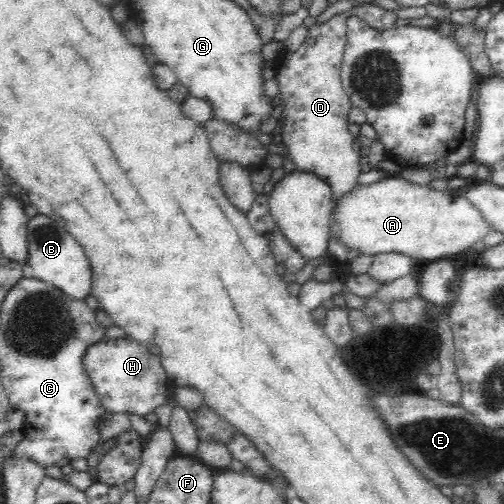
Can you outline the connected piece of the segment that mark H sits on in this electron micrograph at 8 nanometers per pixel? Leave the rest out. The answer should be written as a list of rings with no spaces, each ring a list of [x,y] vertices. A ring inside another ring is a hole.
[[[129,336],[95,342],[82,360],[83,370],[106,411],[146,416],[167,400],[171,380],[160,359]]]

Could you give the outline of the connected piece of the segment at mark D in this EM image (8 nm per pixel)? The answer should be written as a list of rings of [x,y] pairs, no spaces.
[[[366,3],[352,7],[322,23],[314,22],[308,27],[308,35],[304,43],[296,52],[289,52],[285,48],[273,64],[275,79],[278,83],[279,93],[276,100],[281,104],[277,108],[278,127],[276,132],[283,138],[286,154],[294,161],[295,168],[300,172],[311,172],[315,176],[328,182],[332,190],[333,204],[343,195],[358,186],[358,176],[362,174],[359,152],[354,150],[354,136],[348,131],[349,114],[353,108],[348,93],[342,87],[340,71],[343,53],[347,44],[346,20],[348,17],[358,17],[367,22],[374,30],[386,30],[398,26],[401,21],[395,11],[384,9],[374,3]]]

